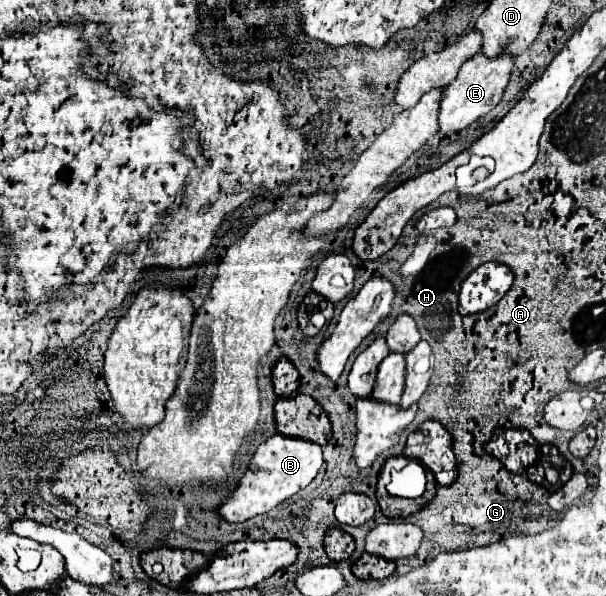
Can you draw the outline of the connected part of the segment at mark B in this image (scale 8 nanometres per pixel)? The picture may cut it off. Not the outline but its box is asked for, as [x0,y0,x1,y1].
[216,434,322,524]

